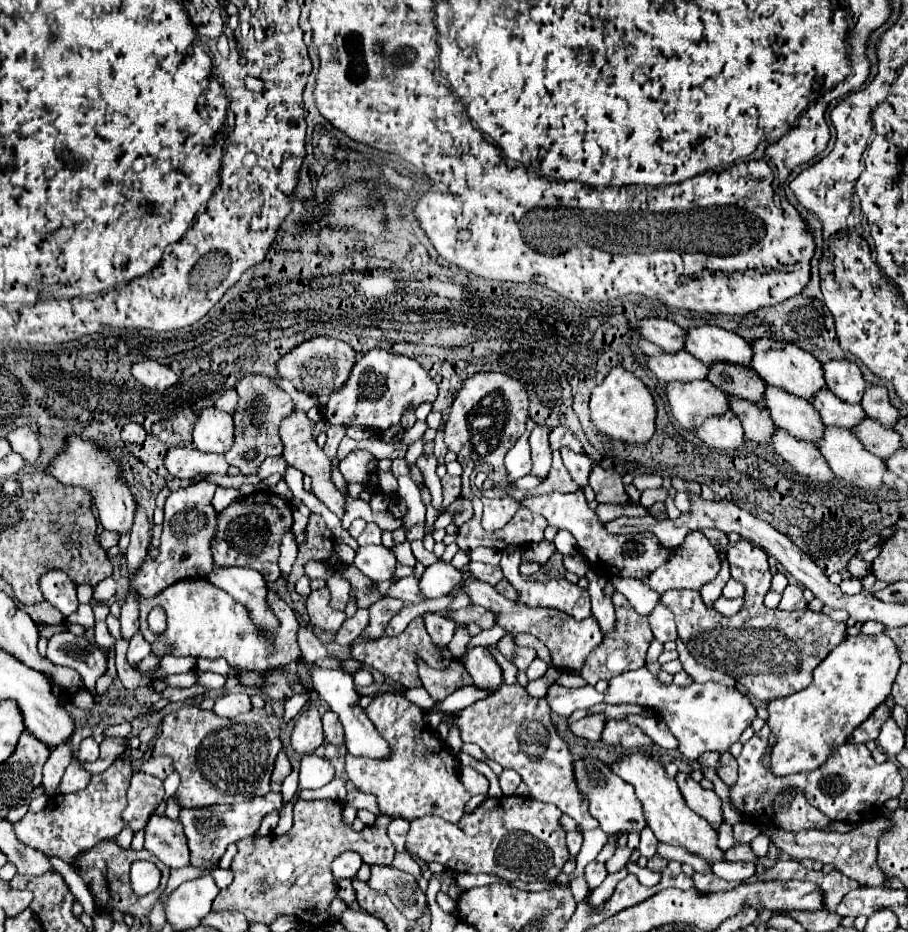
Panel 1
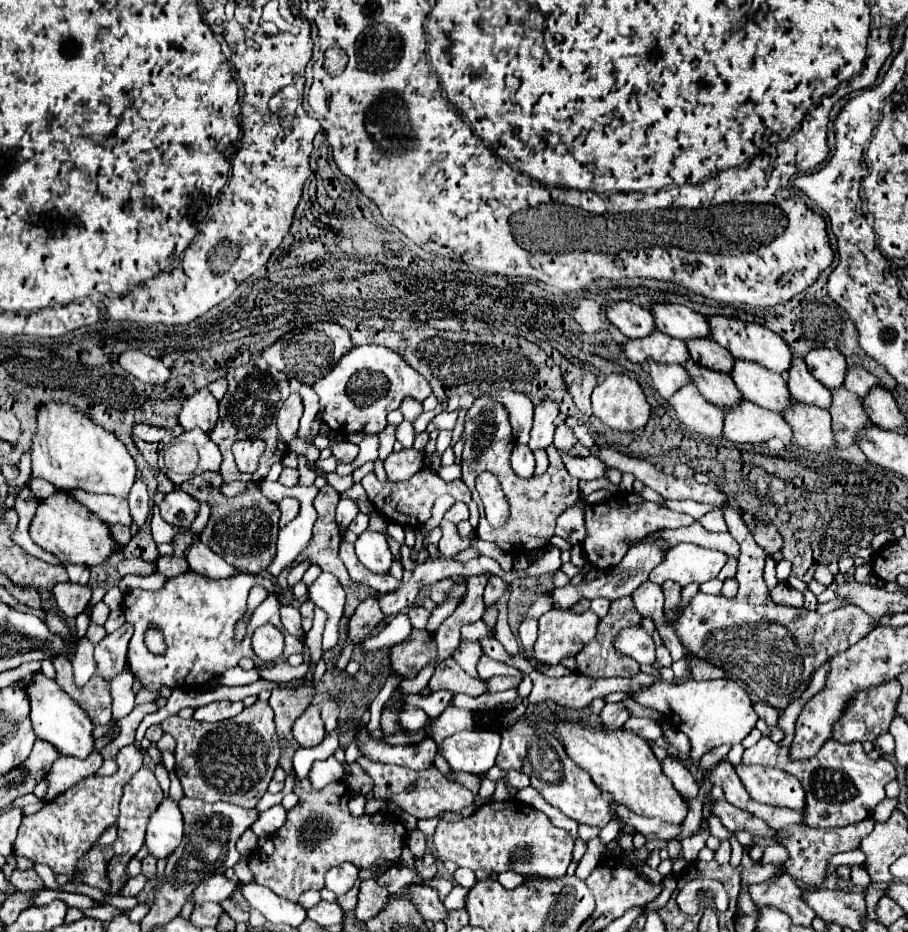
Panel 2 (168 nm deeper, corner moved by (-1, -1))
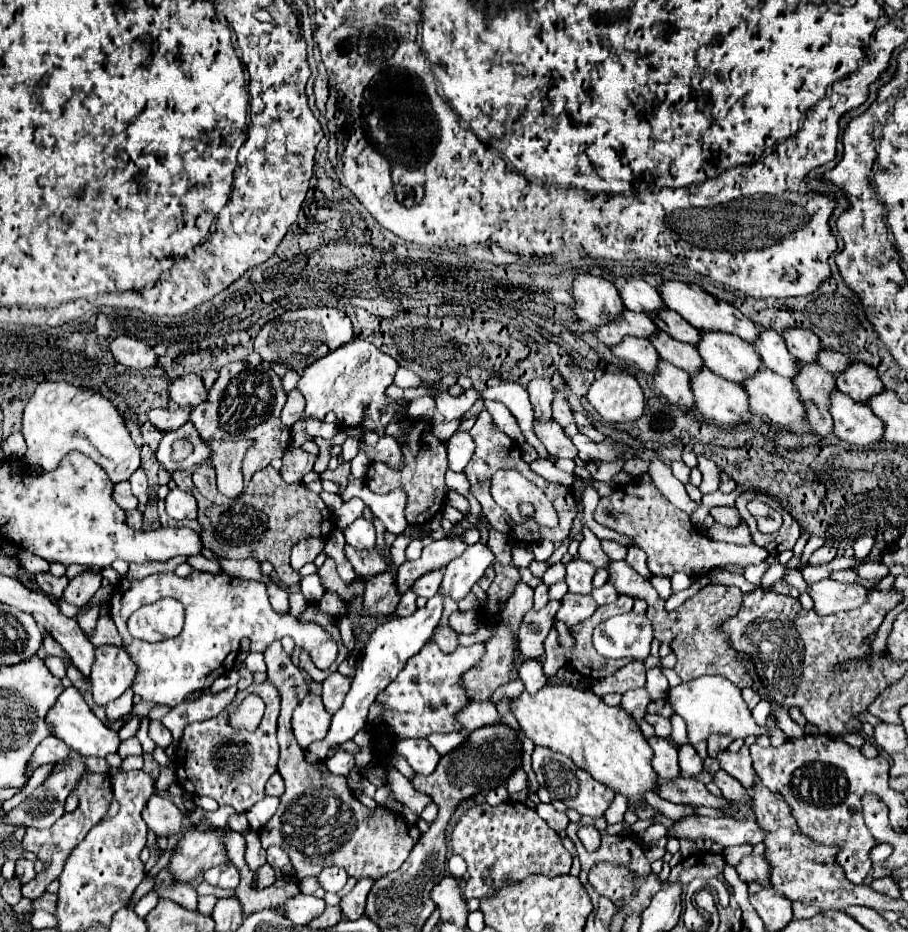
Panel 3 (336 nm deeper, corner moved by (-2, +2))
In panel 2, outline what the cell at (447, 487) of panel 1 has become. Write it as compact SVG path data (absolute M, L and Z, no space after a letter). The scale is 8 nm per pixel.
M421 469L419 473L415 473L411 479L407 481L399 481L399 483L391 483L391 481L379 481L377 475L371 471L363 477L361 485L365 487L369 499L373 501L373 505L385 513L385 517L389 521L397 521L401 525L411 525L411 527L419 527L423 525L429 517L431 517L431 509L433 509L433 503L437 497L441 495L451 495L453 499L457 501L463 501L463 503L469 503L471 501L471 493L469 493L469 487L465 483L461 483L459 479L455 481L443 481L439 477L439 473L435 471L429 471L429 469Z

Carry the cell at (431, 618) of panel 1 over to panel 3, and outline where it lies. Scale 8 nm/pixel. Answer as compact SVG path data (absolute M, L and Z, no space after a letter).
M406 590L406 594L402 594L398 606L396 606L396 614L398 616L410 616L416 610L416 594L412 590Z

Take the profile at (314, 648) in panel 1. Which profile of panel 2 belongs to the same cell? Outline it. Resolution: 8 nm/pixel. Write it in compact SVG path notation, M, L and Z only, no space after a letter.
M283 605L281 607L281 621L283 621L283 627L293 637L297 637L299 641L305 641L305 631L301 629L301 617L299 617L299 611L293 605Z

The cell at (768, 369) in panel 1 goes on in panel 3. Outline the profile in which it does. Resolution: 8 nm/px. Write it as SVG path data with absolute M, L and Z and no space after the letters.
M666 280L658 286L658 292L662 294L662 300L666 302L666 308L678 312L688 324L692 324L698 330L722 330L740 336L746 342L752 342L758 338L758 326L746 318L740 310L736 310L732 304L704 292L698 284L688 284L680 280Z

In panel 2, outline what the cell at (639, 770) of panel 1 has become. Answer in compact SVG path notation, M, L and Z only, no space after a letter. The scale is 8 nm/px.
M573 721L557 723L557 735L565 745L567 755L585 769L591 779L613 795L615 801L625 803L639 815L655 815L671 825L681 825L689 813L689 803L675 791L669 777L663 775L661 763L655 759L649 743L633 731L625 729L583 729Z

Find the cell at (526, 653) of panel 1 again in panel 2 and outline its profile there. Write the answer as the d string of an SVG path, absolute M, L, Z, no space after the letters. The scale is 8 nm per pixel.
M525 619L519 625L519 641L523 645L523 653L527 657L533 657L533 647L537 641L537 619Z

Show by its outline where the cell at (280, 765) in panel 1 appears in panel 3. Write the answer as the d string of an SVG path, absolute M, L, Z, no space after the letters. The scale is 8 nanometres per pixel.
M276 772L276 774L270 776L270 780L266 784L266 796L282 796L282 794L284 794L284 780Z

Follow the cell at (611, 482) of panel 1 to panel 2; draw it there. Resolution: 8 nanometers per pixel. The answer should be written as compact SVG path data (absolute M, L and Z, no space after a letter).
M561 453L563 461L565 461L565 469L577 477L577 479L583 479L583 481L591 481L591 479L601 479L605 477L607 473L607 465L597 459L595 455L589 455L589 457L571 457L567 453Z

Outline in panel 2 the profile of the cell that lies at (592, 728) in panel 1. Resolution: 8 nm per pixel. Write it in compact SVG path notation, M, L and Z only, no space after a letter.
M607 703L599 713L599 725L603 725L605 729L619 729L627 719L629 713L623 707L623 703Z

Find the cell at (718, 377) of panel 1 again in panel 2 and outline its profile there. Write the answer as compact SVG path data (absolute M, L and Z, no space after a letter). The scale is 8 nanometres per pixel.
M695 339L687 341L685 345L693 361L705 365L707 369L717 369L719 373L729 375L729 367L733 367L733 355L727 349L721 349L721 345L711 339Z

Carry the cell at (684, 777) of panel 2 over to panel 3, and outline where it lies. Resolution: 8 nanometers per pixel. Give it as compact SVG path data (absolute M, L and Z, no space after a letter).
M658 736L648 738L648 744L650 744L650 748L654 750L652 768L656 770L658 778L672 780L672 778L680 776L678 750L674 748L674 744L672 744L668 738L658 738Z

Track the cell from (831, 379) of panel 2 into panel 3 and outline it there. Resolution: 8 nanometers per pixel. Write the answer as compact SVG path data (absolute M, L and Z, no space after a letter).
M792 328L792 330L782 332L782 338L790 354L794 354L794 358L804 360L804 362L816 362L818 352L822 350L818 336L814 336L810 330Z

